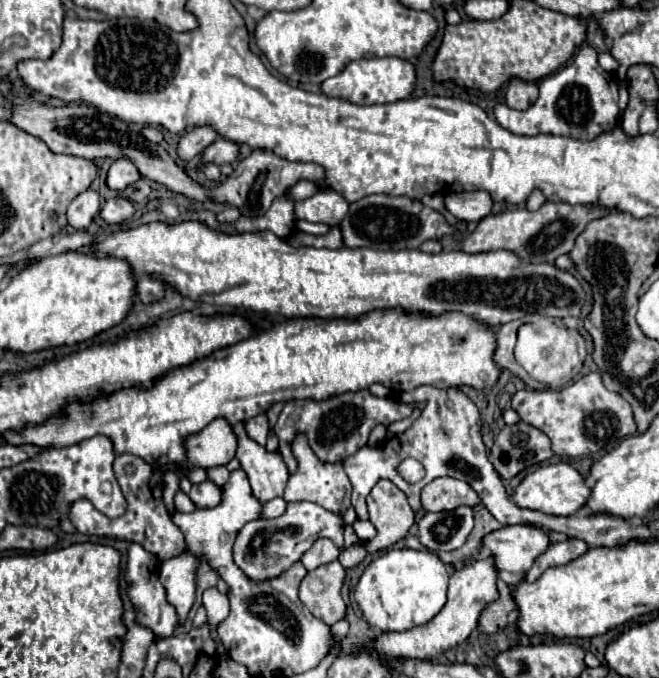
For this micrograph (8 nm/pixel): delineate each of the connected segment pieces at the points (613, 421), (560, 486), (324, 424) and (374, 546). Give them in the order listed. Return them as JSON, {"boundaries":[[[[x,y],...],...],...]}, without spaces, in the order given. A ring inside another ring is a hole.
{"boundaries":[[[[588,373],[570,387],[546,391],[516,391],[512,409],[520,421],[544,431],[552,441],[552,451],[562,458],[576,458],[616,447],[624,437],[636,433],[632,407],[620,393],[604,387],[600,373]]],[[[552,463],[538,467],[534,473],[526,475],[524,481],[514,491],[516,505],[538,509],[550,515],[574,515],[586,505],[588,497],[590,497],[590,487],[586,485],[584,475],[580,475],[570,463]]],[[[354,391],[354,393],[342,393],[336,397],[330,397],[326,401],[286,401],[278,423],[274,427],[274,433],[280,441],[280,455],[284,457],[288,471],[296,471],[296,457],[292,453],[292,441],[298,433],[306,435],[310,449],[316,453],[316,457],[324,463],[342,463],[348,455],[356,453],[360,447],[368,443],[368,435],[376,425],[390,425],[394,421],[400,421],[412,413],[412,403],[400,403],[390,397],[374,397],[370,391]]],[[[378,481],[368,495],[370,521],[376,527],[376,537],[366,543],[368,553],[378,553],[404,539],[414,525],[414,511],[406,495],[392,481]]]]}

